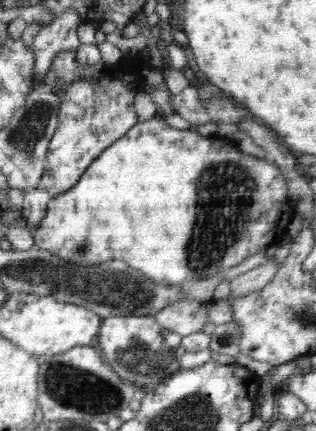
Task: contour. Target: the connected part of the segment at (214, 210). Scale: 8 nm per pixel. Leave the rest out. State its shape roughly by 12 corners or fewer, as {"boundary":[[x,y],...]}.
{"boundary":[[139,120],[31,229],[90,267],[212,278],[280,243],[275,163]]}

